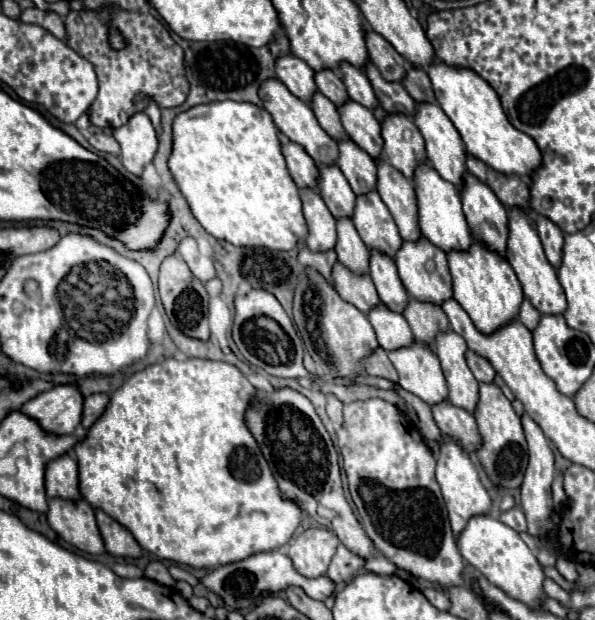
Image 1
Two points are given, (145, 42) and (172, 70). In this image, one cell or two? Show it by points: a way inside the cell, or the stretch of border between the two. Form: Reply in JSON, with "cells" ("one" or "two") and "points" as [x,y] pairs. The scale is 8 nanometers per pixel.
{"cells":"one","points":[[164,51]]}

